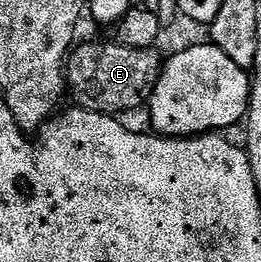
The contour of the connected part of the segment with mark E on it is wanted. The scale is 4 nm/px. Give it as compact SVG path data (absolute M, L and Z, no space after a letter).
M115 40L104 46L99 42L82 42L72 49L65 67L65 86L78 109L124 116L130 110L139 110L142 106L144 109L150 103L165 61L158 49L129 48Z

